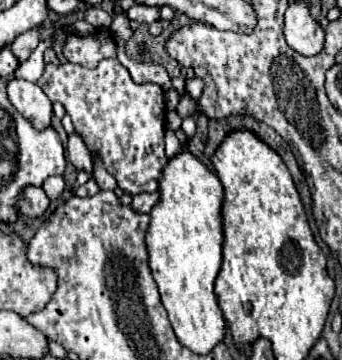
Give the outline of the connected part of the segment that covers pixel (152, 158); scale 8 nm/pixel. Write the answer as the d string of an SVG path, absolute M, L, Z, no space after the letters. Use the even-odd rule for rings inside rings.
M116 58L102 60L96 68L48 62L38 86L50 100L62 102L90 156L104 164L124 192L136 196L158 190L158 172L168 160L164 154L166 102L162 86L136 84Z

